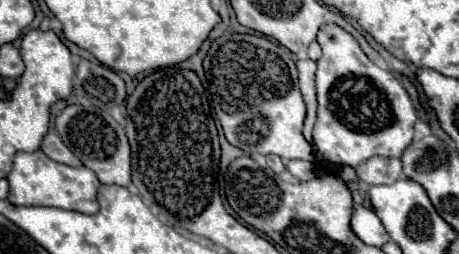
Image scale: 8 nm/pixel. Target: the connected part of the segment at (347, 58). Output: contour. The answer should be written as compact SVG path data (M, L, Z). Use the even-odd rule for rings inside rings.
M326 25L318 31L322 57L316 71L318 119L312 131L314 147L328 165L358 167L374 155L400 157L414 137L416 109L394 77L394 73L374 65L358 41L338 25Z

